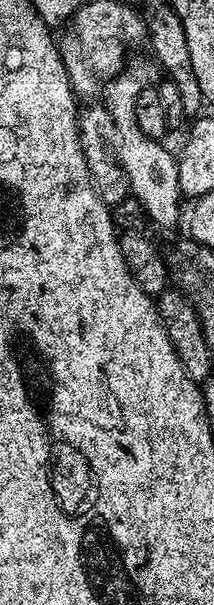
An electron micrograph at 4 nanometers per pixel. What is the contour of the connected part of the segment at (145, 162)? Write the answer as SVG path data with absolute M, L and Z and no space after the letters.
M145 57L137 63L129 62L115 79L109 79L103 92L102 103L108 108L108 118L114 128L114 135L120 138L118 158L122 169L128 177L131 198L137 199L144 206L144 211L160 227L172 227L180 219L180 202L182 196L178 185L177 156L172 155L159 139L146 137L142 129L138 129L138 121L134 113L134 105L138 93L142 89L153 86L157 82L158 67L151 58Z

